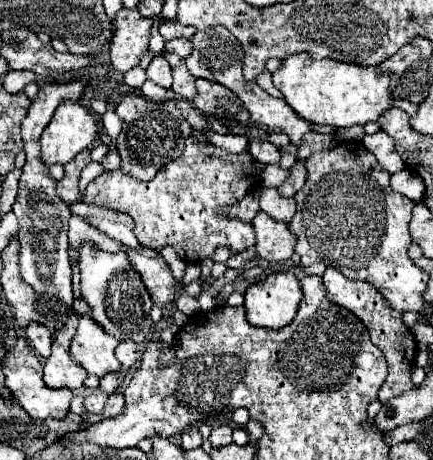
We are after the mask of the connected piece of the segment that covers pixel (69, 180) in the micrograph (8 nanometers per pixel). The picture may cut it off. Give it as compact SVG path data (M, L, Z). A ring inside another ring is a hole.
M81 151L71 163L65 165L65 177L57 183L57 195L67 203L77 203L81 201L81 193L79 193L79 175L81 169L91 161L89 151Z

